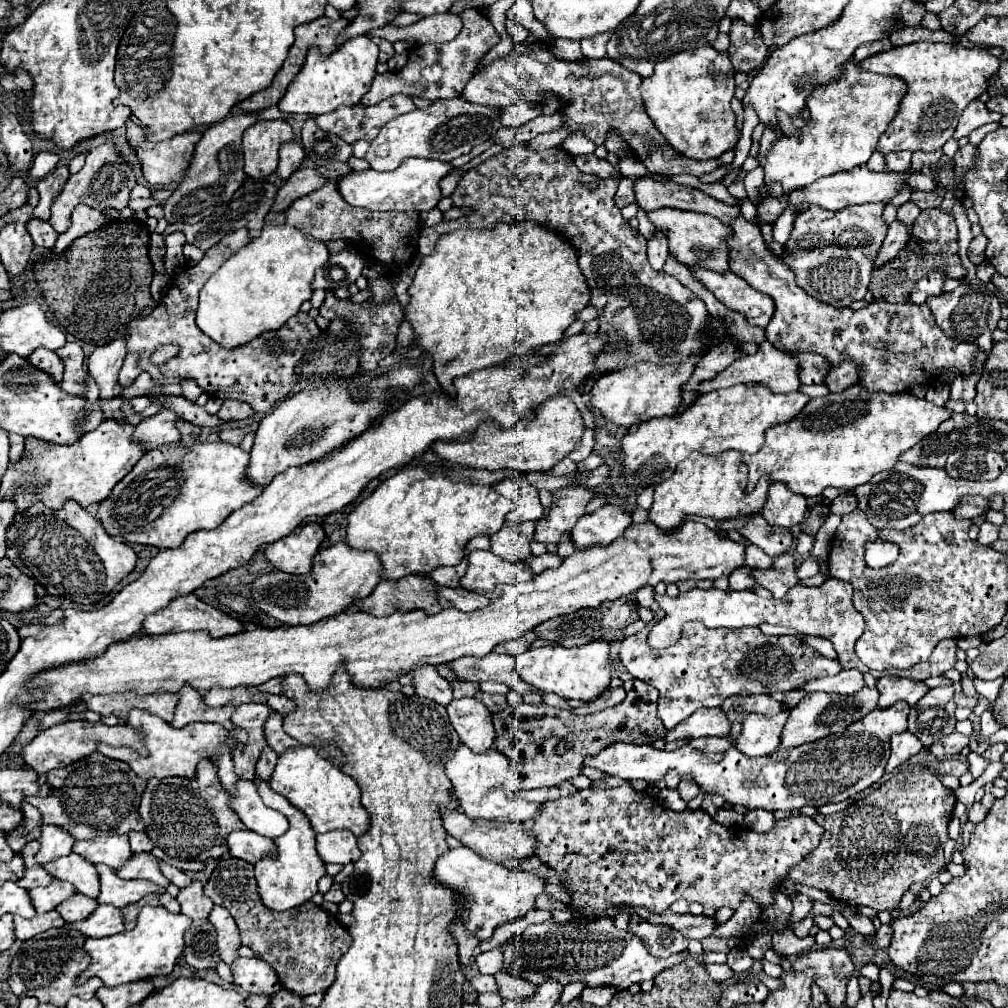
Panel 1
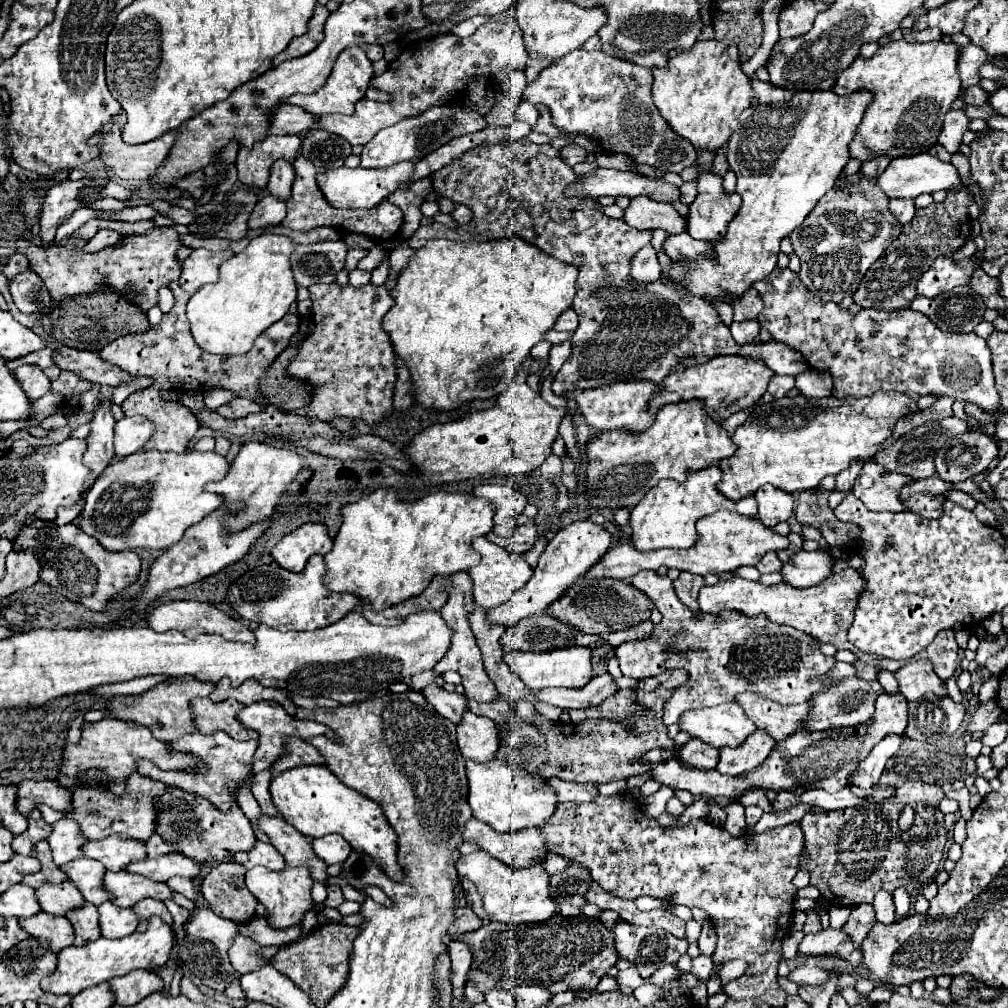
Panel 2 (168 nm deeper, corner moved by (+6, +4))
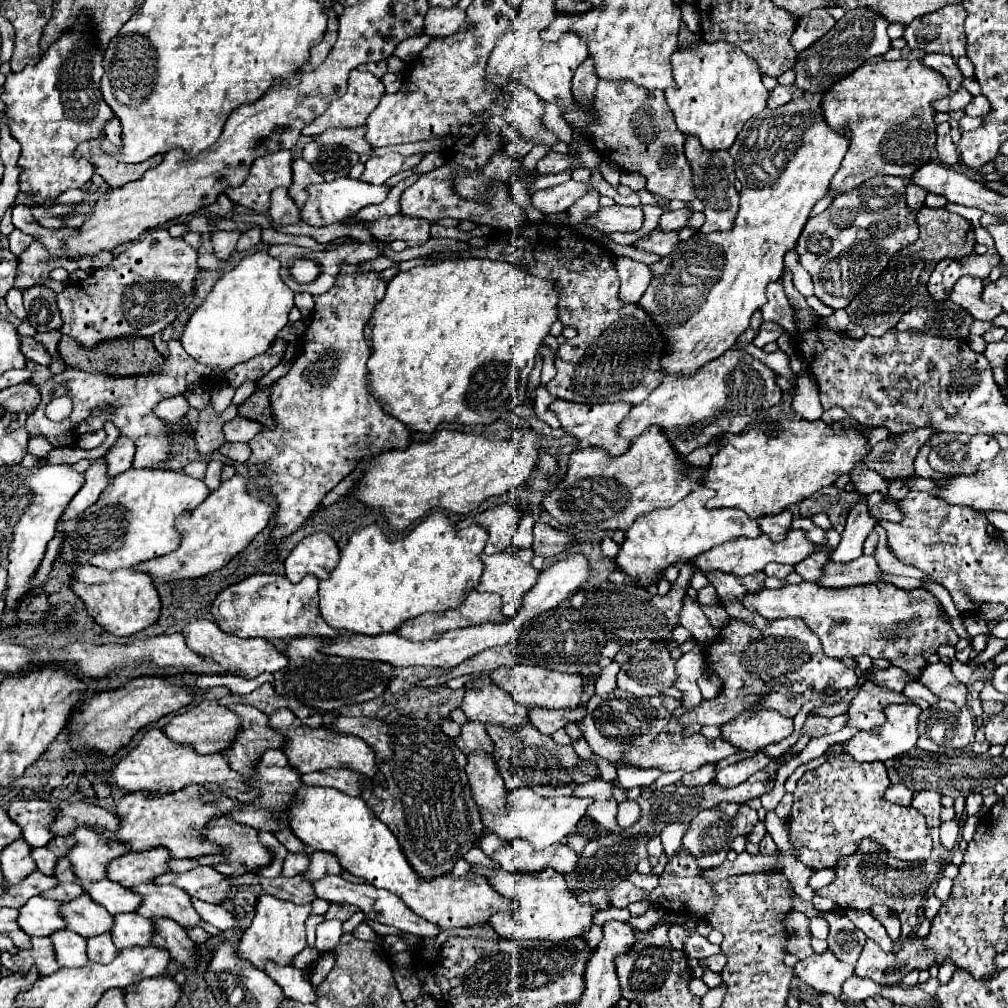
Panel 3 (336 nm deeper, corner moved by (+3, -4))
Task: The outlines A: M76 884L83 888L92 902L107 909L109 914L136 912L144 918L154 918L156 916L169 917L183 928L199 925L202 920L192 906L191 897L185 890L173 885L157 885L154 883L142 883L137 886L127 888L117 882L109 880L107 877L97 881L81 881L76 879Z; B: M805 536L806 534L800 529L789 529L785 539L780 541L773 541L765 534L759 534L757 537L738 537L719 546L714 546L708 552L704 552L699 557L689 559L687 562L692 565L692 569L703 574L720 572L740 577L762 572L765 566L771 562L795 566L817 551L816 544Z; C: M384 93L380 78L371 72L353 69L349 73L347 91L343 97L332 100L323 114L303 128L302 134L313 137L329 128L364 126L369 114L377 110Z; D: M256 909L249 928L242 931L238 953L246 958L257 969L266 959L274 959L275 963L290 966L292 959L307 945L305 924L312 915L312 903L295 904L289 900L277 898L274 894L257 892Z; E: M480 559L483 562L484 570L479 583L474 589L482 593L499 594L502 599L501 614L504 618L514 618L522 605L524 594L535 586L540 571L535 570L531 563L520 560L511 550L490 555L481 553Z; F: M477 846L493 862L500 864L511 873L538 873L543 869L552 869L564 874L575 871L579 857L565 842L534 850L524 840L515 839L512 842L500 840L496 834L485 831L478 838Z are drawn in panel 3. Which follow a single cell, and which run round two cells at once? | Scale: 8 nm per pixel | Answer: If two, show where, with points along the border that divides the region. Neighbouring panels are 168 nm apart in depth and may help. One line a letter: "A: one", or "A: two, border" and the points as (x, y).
A: two, border (129, 888), (139, 898), (136, 911)
B: one
C: one
D: one
E: one
F: one

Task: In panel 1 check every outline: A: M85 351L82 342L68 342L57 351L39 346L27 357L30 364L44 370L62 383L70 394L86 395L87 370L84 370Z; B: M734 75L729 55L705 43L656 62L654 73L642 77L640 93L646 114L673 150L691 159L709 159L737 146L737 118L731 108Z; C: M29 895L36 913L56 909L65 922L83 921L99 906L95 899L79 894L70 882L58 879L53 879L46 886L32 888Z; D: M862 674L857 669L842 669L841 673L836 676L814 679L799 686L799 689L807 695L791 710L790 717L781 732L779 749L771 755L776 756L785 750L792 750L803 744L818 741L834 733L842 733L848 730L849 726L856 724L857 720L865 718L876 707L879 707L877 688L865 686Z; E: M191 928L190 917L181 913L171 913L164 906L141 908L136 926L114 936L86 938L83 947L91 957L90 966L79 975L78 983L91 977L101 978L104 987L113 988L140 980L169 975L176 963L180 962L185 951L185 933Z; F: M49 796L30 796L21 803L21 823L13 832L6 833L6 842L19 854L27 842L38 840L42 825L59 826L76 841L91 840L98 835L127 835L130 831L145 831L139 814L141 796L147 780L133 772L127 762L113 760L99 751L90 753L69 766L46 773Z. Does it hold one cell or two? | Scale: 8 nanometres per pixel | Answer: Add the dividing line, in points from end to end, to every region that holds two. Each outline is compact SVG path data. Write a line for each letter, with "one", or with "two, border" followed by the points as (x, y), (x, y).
A: two, border (57, 351), (56, 353), (64, 365), (62, 382)
B: one
C: two, border (76, 892), (72, 893), (54, 908)
D: two, border (864, 684), (853, 694), (813, 691), (807, 695)
E: one
F: two, border (24, 801), (28, 801), (39, 811), (40, 821), (43, 824)

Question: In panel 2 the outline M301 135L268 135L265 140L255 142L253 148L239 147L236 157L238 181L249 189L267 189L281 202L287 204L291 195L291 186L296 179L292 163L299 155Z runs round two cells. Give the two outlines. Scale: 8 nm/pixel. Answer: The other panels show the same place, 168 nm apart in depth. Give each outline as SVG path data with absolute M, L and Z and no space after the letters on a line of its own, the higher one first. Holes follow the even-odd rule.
M268 135L251 149L239 147L235 162L238 181L249 189L266 188L273 164L281 159L293 163L301 139L301 135Z
M284 159L276 161L270 169L268 179L267 189L270 191L270 195L275 195L281 202L287 204L294 179L296 179L296 174L292 163L288 163Z

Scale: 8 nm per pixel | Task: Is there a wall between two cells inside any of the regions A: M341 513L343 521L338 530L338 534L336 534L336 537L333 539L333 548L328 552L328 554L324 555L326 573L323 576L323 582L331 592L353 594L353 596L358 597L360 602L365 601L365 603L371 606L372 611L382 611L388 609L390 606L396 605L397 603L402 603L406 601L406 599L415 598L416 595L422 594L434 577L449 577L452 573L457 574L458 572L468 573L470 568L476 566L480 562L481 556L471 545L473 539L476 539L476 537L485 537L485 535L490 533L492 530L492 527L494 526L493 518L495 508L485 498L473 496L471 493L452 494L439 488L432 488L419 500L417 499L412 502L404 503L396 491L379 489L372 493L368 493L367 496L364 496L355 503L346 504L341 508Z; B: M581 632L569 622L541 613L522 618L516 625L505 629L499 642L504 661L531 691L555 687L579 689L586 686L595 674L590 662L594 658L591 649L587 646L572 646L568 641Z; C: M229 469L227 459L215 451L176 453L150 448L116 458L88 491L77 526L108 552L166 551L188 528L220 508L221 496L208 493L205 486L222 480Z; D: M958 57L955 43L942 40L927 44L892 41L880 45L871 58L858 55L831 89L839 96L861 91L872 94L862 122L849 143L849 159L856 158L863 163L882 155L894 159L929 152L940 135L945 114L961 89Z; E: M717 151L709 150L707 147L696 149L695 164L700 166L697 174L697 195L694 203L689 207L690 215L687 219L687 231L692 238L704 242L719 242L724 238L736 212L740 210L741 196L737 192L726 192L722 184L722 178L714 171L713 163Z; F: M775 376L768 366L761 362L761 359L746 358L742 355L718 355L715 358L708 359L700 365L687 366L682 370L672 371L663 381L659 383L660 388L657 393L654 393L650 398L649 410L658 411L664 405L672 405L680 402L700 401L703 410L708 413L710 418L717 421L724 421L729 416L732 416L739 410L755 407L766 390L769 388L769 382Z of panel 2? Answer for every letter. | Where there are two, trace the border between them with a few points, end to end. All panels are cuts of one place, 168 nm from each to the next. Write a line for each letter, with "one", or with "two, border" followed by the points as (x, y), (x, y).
A: one
B: two, border (572, 646), (559, 647), (543, 652), (511, 649), (504, 653)
C: one
D: one
E: one
F: one

